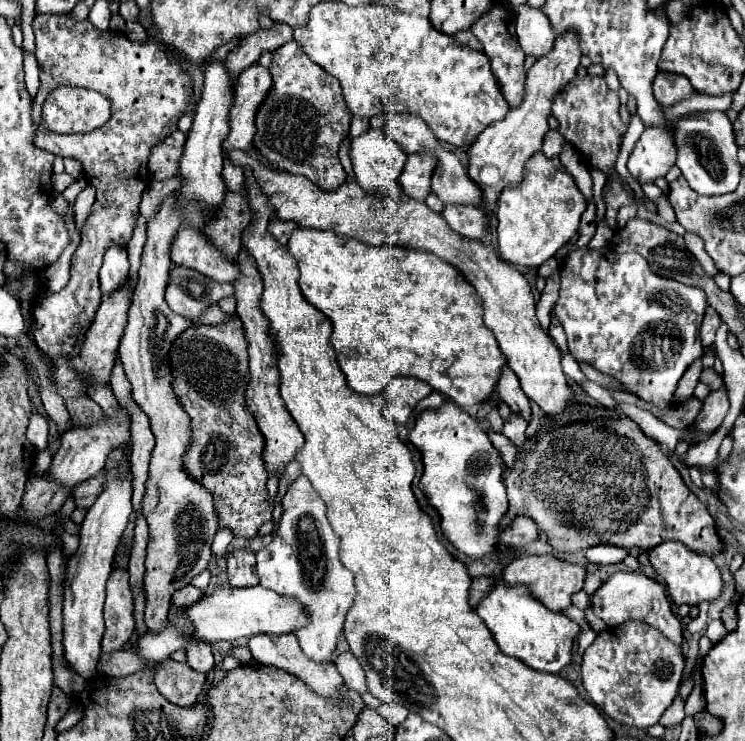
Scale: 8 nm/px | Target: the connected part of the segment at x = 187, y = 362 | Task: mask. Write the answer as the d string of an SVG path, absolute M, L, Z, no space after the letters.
M231 316L227 322L215 324L215 326L191 326L189 330L183 330L171 350L169 350L169 368L173 376L173 392L177 394L177 400L187 410L191 418L191 444L185 452L185 472L205 486L207 490L213 490L213 508L219 518L219 528L229 528L233 536L241 538L253 538L257 530L271 520L271 506L267 502L267 472L263 468L261 452L265 446L265 440L261 432L257 430L257 424L253 416L245 408L245 390L249 384L249 364L247 364L247 340L243 322L239 316Z

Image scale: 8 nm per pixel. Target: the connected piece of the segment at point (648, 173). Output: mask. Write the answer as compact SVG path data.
M653 126L645 128L641 138L637 140L627 168L633 178L639 182L653 182L655 178L663 178L671 166L677 162L677 144L671 128Z

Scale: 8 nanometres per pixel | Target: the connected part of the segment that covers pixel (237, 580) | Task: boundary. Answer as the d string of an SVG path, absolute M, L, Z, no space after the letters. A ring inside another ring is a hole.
M235 550L227 560L229 584L237 588L257 586L259 578L255 574L255 554L247 550Z

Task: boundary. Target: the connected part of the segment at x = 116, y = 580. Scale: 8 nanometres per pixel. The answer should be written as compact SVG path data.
M113 570L107 582L107 600L105 600L105 636L103 652L115 652L131 638L135 620L133 620L133 598L129 592L129 574L127 570Z

